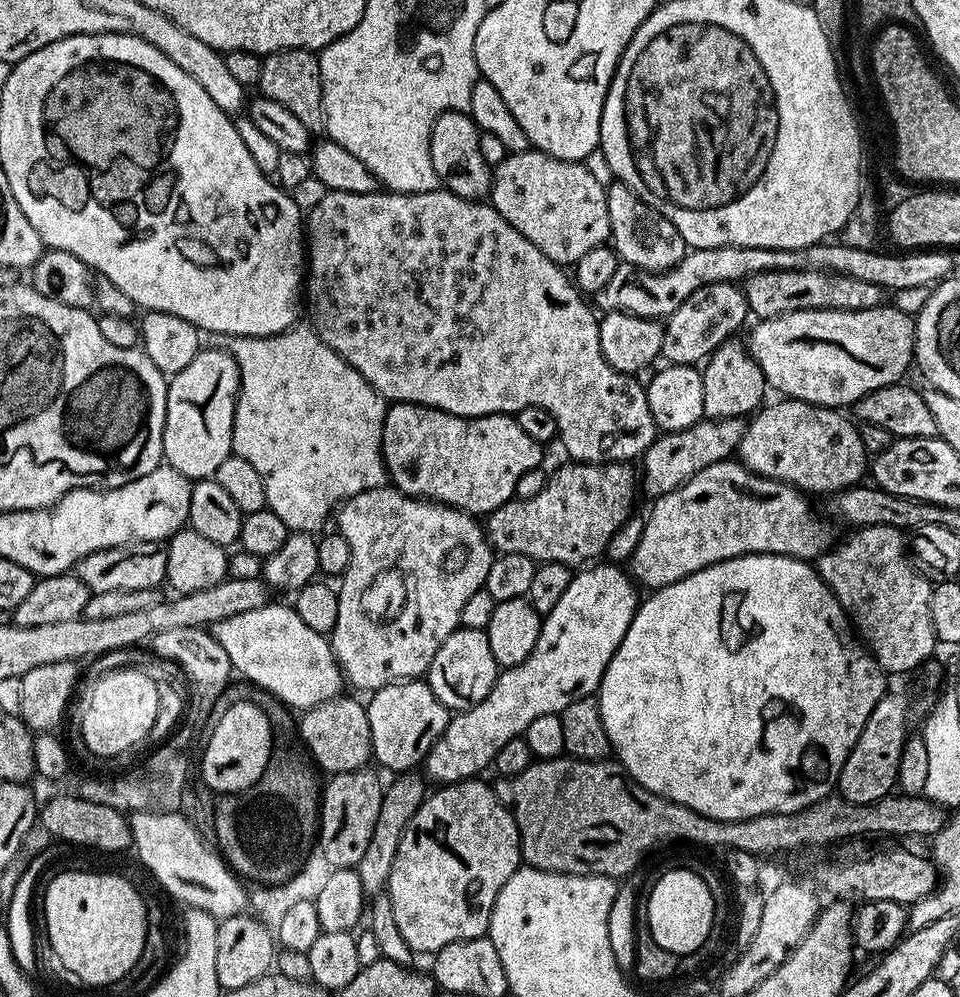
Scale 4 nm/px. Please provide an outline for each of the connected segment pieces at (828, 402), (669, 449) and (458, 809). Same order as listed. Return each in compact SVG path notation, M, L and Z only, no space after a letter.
M881 306L878 308L867 308L866 310L854 310L853 312L833 312L831 310L817 310L814 312L791 312L790 314L782 314L775 316L769 320L760 320L752 328L752 333L746 336L748 353L754 358L754 362L758 362L758 366L764 375L764 383L769 389L777 388L779 395L784 398L793 400L804 400L808 404L821 404L823 408L843 409L843 404L848 406L855 405L866 394L870 394L874 390L884 388L887 384L895 384L901 379L900 376L907 370L908 364L913 363L914 349L916 346L916 325L913 317L909 313L900 311L895 306Z
M734 416L725 420L699 420L694 426L677 432L664 432L657 435L651 446L645 450L642 463L642 492L648 498L670 494L678 486L682 486L698 470L706 470L706 466L714 466L714 462L729 459L737 451L744 433L745 421Z
M480 778L459 780L456 784L437 787L438 790L433 796L432 793L425 795L420 808L413 814L410 822L404 828L402 842L398 842L398 854L394 858L394 866L390 870L386 895L394 906L394 922L398 922L398 930L402 934L402 938L406 938L406 942L411 946L413 953L428 952L427 954L435 954L438 950L442 950L442 946L450 946L450 942L473 940L485 935L494 910L494 902L498 898L502 886L506 886L506 882L510 882L510 878L516 873L517 868L521 867L520 835L512 812L498 799L495 787L491 783L489 785L483 784L482 781L483 779Z

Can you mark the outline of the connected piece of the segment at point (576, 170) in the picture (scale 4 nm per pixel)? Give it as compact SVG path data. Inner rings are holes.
M529 150L526 152L513 152L502 163L495 165L492 173L492 190L490 203L493 208L522 234L522 238L530 238L546 258L555 264L572 266L582 254L590 254L590 250L603 248L611 241L610 210L606 210L605 181L600 181L588 169L587 163L579 160L559 160L545 152Z

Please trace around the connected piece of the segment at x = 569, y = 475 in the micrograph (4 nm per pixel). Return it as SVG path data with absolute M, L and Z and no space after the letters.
M567 462L555 473L549 475L548 484L539 492L534 494L534 498L529 500L511 499L505 500L502 506L491 509L487 513L486 531L488 534L488 543L492 545L497 553L503 554L526 554L530 559L537 562L549 560L550 562L562 562L569 566L584 566L589 562L595 561L597 558L604 556L604 547L610 542L610 534L614 534L614 530L618 530L618 526L622 526L622 522L633 511L632 499L635 498L636 492L638 496L638 472L632 469L633 465L628 462L613 462L610 464L581 464L579 462Z

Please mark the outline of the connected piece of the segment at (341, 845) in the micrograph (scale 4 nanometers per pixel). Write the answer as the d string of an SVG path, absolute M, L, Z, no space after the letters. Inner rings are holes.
M372 770L338 772L323 785L318 825L318 852L324 855L329 869L355 868L370 846L370 834L374 834L374 822L378 822L378 810L382 806L384 788Z

